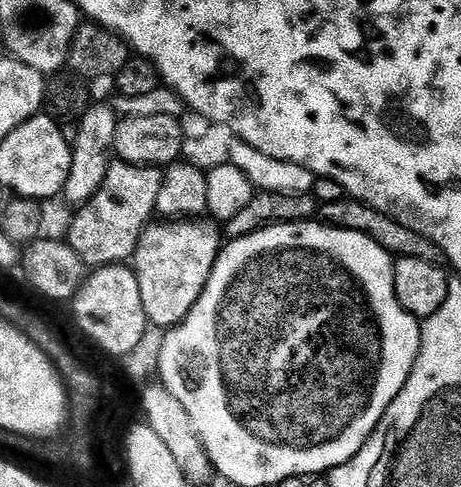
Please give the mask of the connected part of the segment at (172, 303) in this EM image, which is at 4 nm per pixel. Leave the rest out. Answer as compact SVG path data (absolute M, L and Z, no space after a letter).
M171 220L163 224L167 226L151 224L139 239L133 269L139 277L141 298L152 327L174 328L183 323L203 295L203 289L219 258L221 241L213 227L201 223L195 220Z

